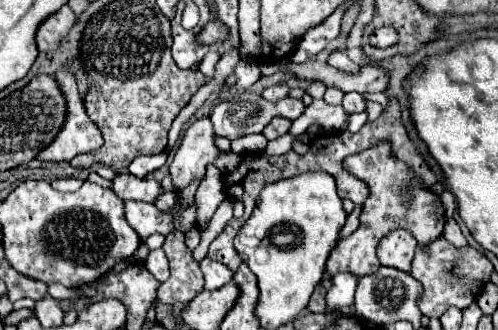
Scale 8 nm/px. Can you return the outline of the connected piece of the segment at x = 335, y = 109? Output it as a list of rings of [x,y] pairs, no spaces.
[[[314,98],[312,104],[306,106],[304,114],[300,118],[292,120],[292,126],[290,126],[288,134],[300,136],[312,124],[320,124],[324,130],[342,132],[346,128],[346,118],[348,118],[348,114],[344,112],[342,106],[328,106],[324,100],[316,100]]]

